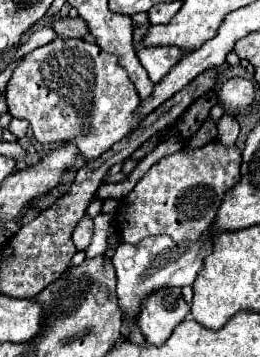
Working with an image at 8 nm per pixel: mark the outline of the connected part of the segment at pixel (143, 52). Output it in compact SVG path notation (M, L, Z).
M133 22L133 46L137 52L139 62L147 70L151 82L159 82L181 58L183 52L177 46L145 46L141 44L143 36L149 32L149 24L135 24Z

